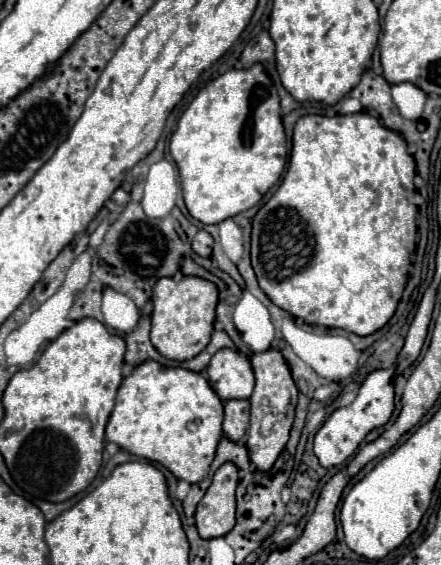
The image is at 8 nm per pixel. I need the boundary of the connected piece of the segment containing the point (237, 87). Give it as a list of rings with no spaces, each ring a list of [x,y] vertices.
[[[261,64],[247,70],[229,70],[209,82],[177,122],[169,152],[179,168],[183,198],[189,214],[203,224],[219,224],[259,204],[265,192],[279,180],[287,162],[287,140],[281,124],[279,96]]]

